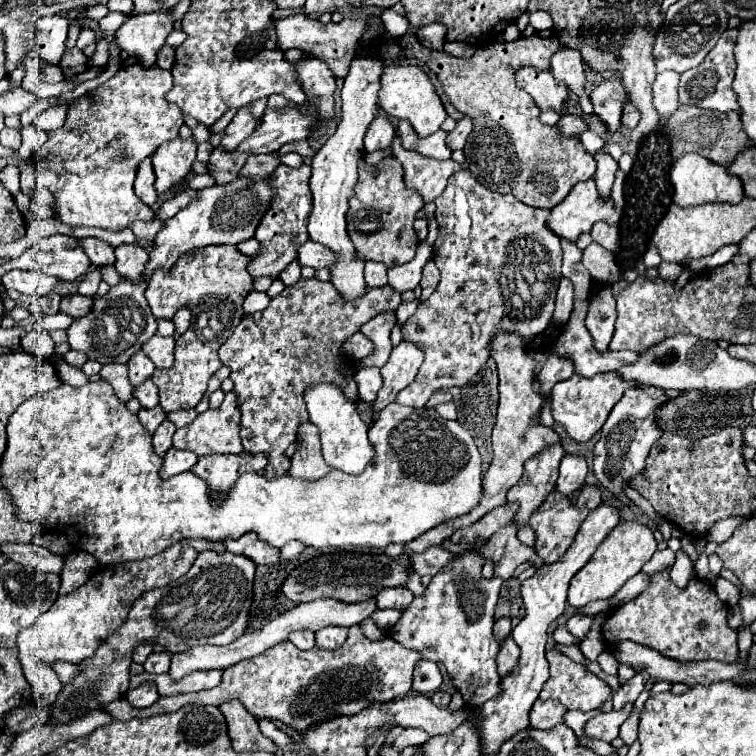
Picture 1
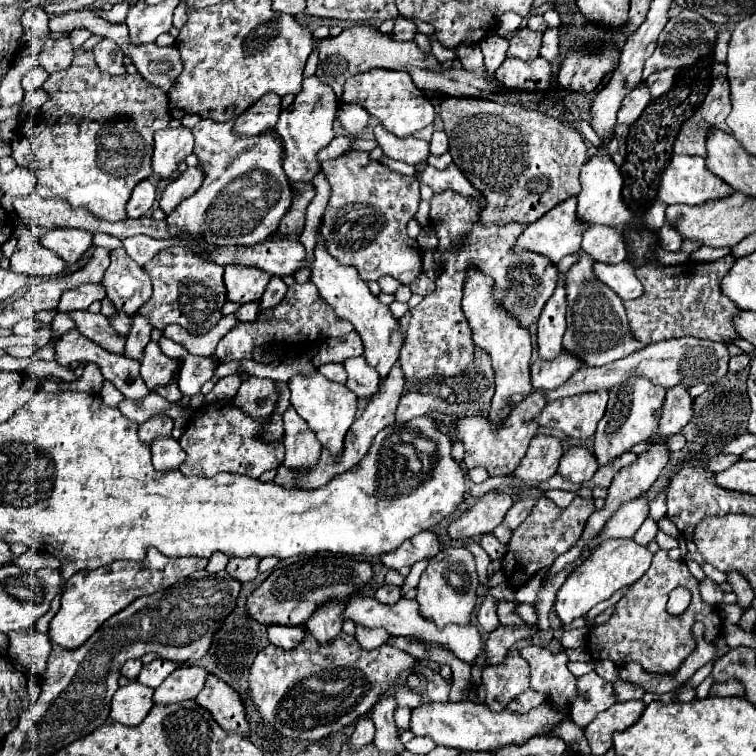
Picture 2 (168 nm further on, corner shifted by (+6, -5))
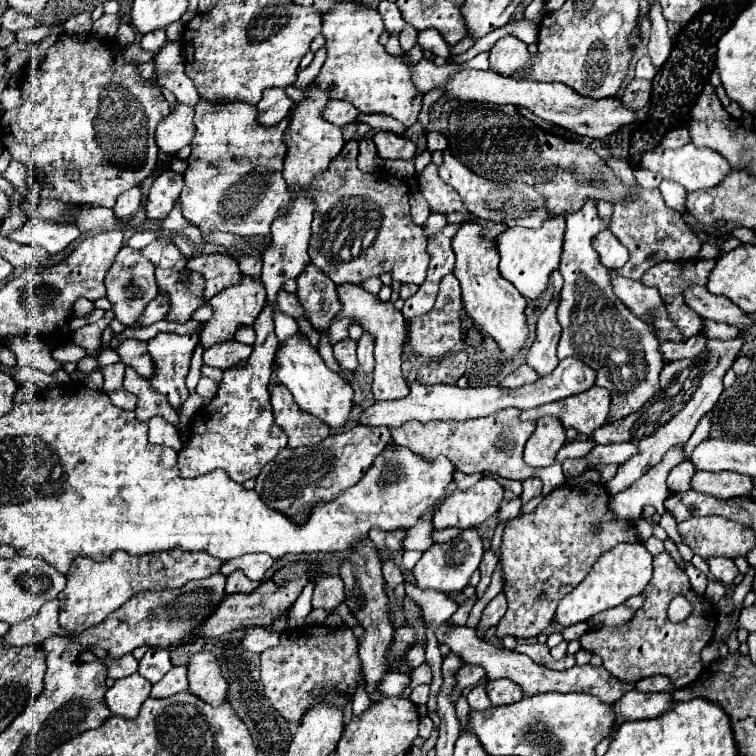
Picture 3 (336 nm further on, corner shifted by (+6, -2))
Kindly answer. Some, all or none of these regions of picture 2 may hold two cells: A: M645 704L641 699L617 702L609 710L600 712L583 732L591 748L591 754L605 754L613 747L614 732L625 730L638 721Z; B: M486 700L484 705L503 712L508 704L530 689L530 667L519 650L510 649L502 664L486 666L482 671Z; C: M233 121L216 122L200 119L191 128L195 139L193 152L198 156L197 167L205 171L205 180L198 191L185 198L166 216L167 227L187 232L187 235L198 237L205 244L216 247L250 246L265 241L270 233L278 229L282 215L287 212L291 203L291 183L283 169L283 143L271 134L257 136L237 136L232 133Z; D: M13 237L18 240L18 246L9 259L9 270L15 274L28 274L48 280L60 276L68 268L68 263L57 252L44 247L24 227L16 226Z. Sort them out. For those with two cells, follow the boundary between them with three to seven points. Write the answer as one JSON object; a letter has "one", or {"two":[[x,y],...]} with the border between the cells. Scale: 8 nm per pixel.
{"A":"one","B":"one","C":"one","D":"one"}

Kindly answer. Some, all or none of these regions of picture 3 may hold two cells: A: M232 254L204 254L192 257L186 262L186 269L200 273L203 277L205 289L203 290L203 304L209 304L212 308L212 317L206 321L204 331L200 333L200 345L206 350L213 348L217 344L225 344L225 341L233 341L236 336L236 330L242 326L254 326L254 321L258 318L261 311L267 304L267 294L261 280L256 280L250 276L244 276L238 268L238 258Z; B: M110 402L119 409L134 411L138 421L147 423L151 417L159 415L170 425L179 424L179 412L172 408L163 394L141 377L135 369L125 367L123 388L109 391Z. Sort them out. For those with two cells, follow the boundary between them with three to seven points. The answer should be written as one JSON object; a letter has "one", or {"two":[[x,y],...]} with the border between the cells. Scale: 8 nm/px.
{"A":{"two":[[243,275],[235,284],[227,286],[218,292],[208,303]]},"B":{"two":[[122,388],[128,390],[136,398],[133,410]]}}

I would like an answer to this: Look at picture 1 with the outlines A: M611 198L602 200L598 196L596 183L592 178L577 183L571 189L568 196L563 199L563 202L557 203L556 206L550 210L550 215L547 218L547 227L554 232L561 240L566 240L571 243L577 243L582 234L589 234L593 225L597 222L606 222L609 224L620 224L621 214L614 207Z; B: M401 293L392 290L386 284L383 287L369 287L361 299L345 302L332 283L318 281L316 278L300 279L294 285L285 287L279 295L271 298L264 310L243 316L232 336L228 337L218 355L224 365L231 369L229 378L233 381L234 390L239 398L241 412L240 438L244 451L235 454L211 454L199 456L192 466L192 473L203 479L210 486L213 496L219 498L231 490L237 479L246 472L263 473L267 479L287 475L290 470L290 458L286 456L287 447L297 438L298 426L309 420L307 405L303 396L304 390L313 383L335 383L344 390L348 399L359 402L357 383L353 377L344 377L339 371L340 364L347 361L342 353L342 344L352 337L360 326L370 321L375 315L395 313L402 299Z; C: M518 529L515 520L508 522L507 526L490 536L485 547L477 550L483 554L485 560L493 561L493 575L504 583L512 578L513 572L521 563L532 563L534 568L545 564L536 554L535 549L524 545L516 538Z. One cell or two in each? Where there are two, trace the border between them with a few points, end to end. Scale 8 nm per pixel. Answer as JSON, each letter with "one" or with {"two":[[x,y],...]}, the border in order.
{"A":"one","B":{"two":[[245,450],[253,453],[261,451],[267,457],[267,463],[263,472]]},"C":"one"}

